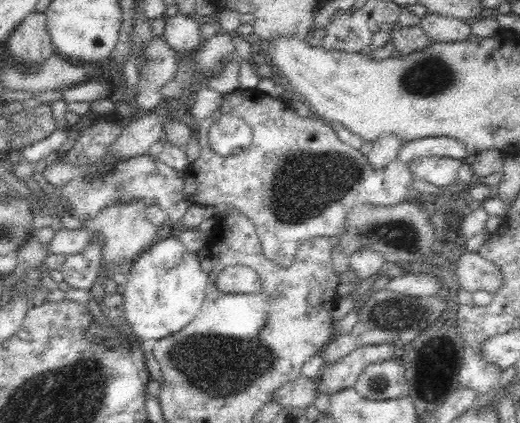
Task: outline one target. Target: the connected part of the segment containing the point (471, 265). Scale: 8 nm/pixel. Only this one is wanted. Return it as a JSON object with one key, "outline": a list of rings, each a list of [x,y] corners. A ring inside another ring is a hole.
{"outline":[[[479,253],[460,255],[455,274],[459,288],[470,293],[481,290],[494,294],[503,285],[502,275],[494,263],[483,259]]]}

